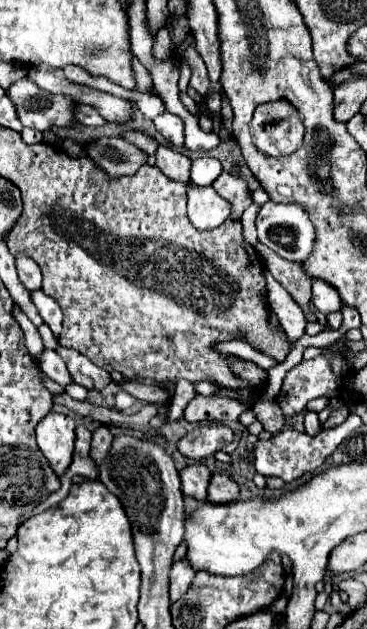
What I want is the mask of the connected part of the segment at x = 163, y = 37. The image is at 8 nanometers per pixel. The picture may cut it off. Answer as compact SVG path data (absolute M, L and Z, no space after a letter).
M160 28L158 36L156 36L156 42L154 42L154 54L156 54L156 58L166 60L170 56L170 46L172 46L172 42L170 42L168 28Z

